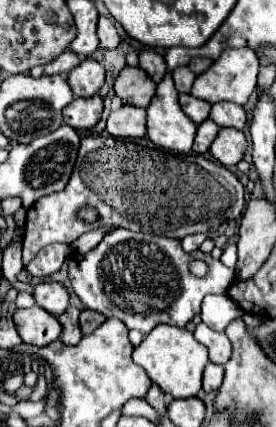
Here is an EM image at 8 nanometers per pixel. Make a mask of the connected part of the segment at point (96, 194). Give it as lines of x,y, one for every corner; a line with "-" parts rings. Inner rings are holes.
110,135
84,137
64,191
42,197
28,209
22,243
24,263
30,263
42,247
50,243
72,243
92,229
122,227
130,231
160,231
172,239
216,231
222,223
236,219
244,209
238,209
238,203
244,203
244,187
238,179
236,183
226,179
226,175
228,169
202,155
142,147
136,141
114,139
-
82,205
98,209
100,219
94,225
84,225
76,219
74,213

